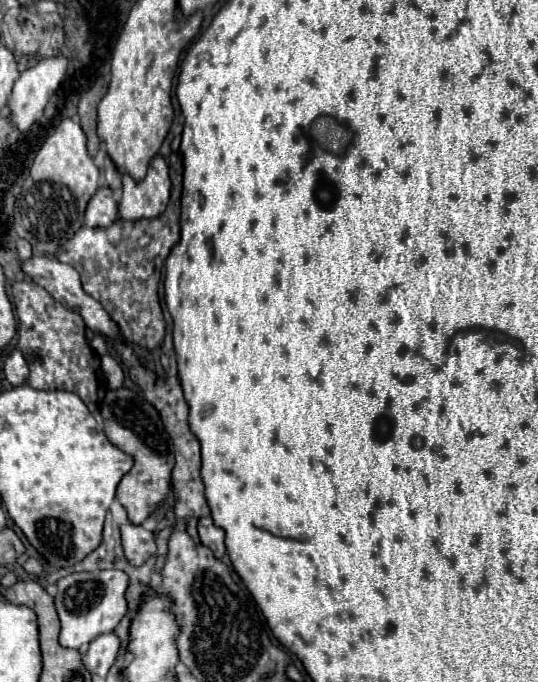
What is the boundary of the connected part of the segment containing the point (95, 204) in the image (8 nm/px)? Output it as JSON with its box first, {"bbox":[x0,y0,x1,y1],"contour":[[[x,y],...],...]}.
{"bbox":[85,187,117,227],"contour":[[[101,187],[87,203],[85,225],[87,227],[107,227],[115,219],[117,219],[117,203],[113,201],[113,191],[109,187]]]}

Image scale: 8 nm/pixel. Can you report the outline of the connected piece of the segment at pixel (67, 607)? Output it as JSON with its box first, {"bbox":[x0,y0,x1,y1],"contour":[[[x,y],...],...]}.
{"bbox":[55,569,129,649],"contour":[[[105,569],[95,573],[71,573],[57,583],[59,591],[55,595],[55,607],[61,621],[59,643],[71,649],[83,649],[97,635],[111,633],[119,621],[127,615],[125,591],[129,587],[129,577],[119,569]]]}

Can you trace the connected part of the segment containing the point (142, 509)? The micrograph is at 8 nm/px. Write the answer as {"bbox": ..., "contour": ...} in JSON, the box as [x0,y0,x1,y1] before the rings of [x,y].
{"bbox":[101,387,175,525],"contour":[[[125,387],[117,391],[107,391],[105,401],[101,405],[101,415],[105,419],[105,435],[109,437],[109,441],[123,453],[131,455],[135,461],[131,471],[121,479],[117,487],[117,499],[125,507],[129,521],[133,525],[141,525],[167,499],[167,493],[171,487],[171,471],[175,467],[173,443],[155,407],[147,403],[145,397],[137,391],[131,391]]]}

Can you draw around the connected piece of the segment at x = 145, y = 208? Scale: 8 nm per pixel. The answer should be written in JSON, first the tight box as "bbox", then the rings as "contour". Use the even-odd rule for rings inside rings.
{"bbox":[119,157,169,221],"contour":[[[163,157],[149,163],[149,171],[141,183],[123,175],[123,195],[119,201],[119,219],[141,221],[159,217],[169,203],[169,169]]]}

